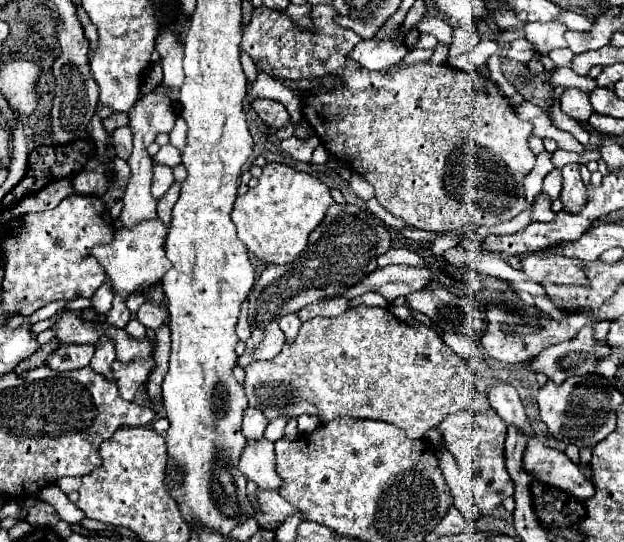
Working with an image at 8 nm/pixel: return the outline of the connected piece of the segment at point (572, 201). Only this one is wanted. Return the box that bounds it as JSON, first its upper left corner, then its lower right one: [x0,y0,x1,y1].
[560,164,586,212]

